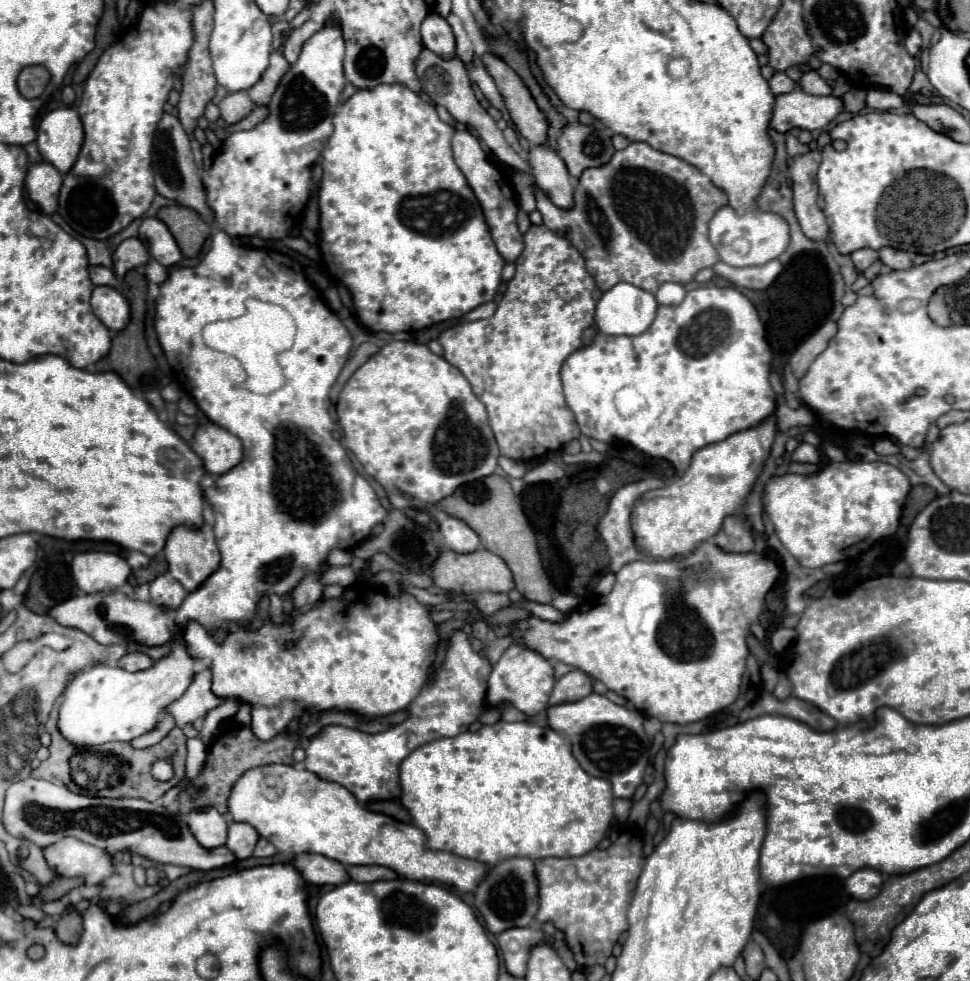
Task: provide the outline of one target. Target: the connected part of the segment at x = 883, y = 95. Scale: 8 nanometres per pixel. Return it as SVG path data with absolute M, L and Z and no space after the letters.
M878 87L878 89L870 89L866 95L866 105L878 111L888 111L888 109L896 109L904 105L904 99L900 95L896 95L890 89Z

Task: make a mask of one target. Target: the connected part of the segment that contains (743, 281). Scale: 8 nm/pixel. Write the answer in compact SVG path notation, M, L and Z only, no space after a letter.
M774 259L774 261L766 263L766 265L738 269L738 267L730 267L730 265L720 261L720 263L714 265L714 271L716 271L716 275L732 281L740 289L766 289L780 275L782 263L778 259Z

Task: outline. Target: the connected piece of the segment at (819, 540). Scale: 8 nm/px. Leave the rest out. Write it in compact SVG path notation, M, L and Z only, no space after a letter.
M860 461L860 463L828 463L824 469L812 475L772 475L762 493L762 505L766 515L770 517L778 539L782 545L798 559L804 567L824 567L828 563L838 563L846 559L846 547L862 545L870 541L870 545L882 537L888 537L898 531L902 505L910 491L908 477L894 465L882 461Z

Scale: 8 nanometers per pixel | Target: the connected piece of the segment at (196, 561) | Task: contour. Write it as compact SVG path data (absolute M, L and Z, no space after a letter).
M202 525L200 529L188 529L188 527L176 527L164 547L164 555L168 561L168 573L190 593L194 589L198 589L198 585L202 585L202 581L206 581L206 577L210 577L210 573L214 573L214 569L218 569L220 565L220 553L214 541L214 533L210 525Z

